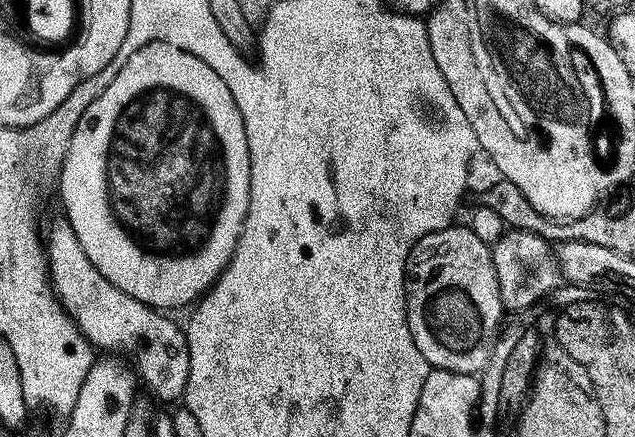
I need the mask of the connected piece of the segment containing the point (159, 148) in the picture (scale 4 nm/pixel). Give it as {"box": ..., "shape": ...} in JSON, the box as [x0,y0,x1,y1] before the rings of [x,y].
{"box":[58,42,250,312],"shape":[[[151,42],[138,48],[134,56],[118,68],[118,76],[106,84],[102,96],[82,112],[82,120],[78,120],[78,128],[74,128],[74,136],[70,136],[70,144],[64,153],[64,163],[58,167],[59,174],[60,202],[68,213],[68,227],[78,238],[78,244],[82,246],[82,252],[86,252],[90,264],[94,264],[110,284],[126,292],[126,296],[154,310],[173,312],[179,306],[191,307],[216,283],[217,276],[226,268],[246,220],[250,198],[250,154],[246,148],[242,112],[238,112],[238,104],[234,104],[234,96],[230,96],[230,88],[226,88],[222,76],[218,76],[210,64],[198,60],[198,56],[190,56],[190,52],[182,52],[182,48],[174,48],[174,44]]]}

